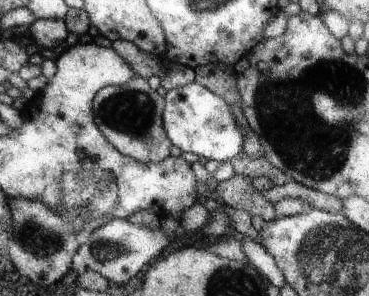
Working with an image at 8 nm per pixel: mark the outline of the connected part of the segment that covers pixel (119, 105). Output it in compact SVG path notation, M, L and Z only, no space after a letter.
M136 75L122 86L108 86L96 94L94 120L104 138L121 154L139 160L139 163L160 162L170 156L173 146L163 128L164 106L164 98L157 90L152 90L146 79Z

